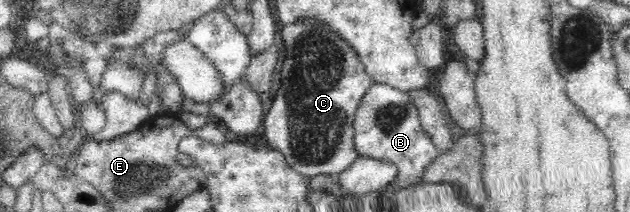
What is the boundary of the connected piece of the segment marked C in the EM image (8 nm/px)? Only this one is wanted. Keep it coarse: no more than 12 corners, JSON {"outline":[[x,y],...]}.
{"outline":[[321,24],[283,26],[263,139],[305,177],[360,157],[373,81]]}

